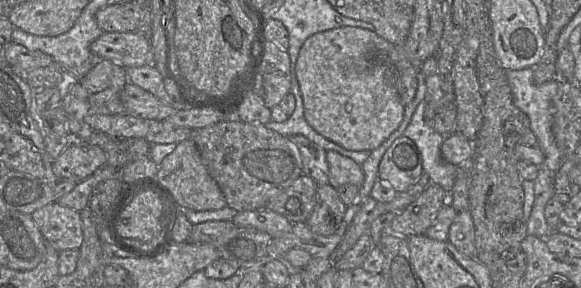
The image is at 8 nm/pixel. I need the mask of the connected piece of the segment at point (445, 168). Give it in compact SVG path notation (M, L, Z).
M420 102L402 136L411 139L422 156L423 173L427 173L431 184L441 186L448 194L453 189L459 167L446 162L441 146L446 136L427 124L424 117L426 102Z

